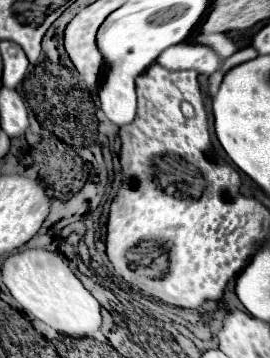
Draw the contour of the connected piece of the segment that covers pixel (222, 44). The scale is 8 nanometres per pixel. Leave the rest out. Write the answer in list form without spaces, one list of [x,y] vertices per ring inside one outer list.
[[[195,33],[193,39],[197,43],[203,43],[203,45],[209,45],[211,49],[215,49],[223,59],[233,55],[237,51],[235,43],[225,35],[225,33]]]

